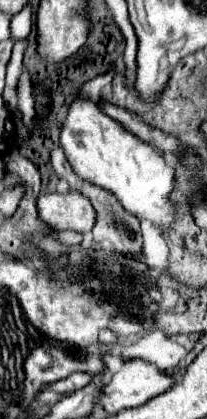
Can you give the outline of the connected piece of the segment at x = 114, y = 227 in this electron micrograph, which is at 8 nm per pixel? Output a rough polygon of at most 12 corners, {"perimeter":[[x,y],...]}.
{"perimeter":[[63,148],[51,166],[97,210],[95,242],[117,252],[141,252],[139,220],[111,192],[79,178]]}

